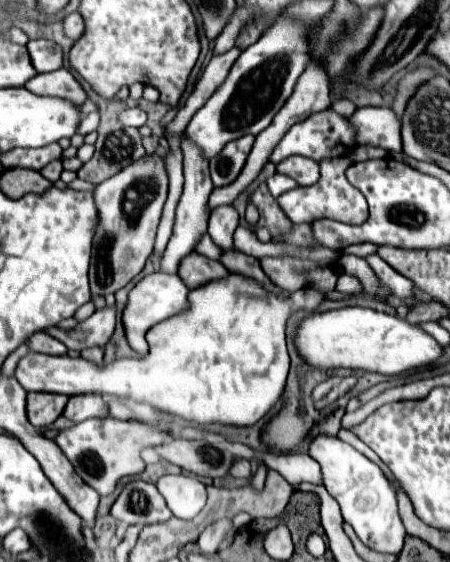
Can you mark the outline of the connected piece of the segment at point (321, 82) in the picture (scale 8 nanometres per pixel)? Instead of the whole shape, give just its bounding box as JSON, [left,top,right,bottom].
[209,63,331,209]

